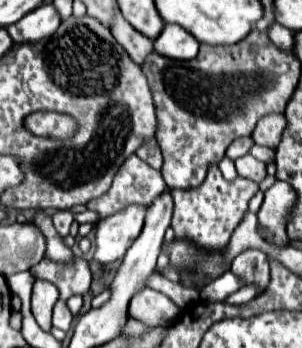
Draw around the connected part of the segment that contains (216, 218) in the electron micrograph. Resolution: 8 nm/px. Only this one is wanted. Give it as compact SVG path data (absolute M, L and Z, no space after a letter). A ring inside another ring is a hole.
M212 166L206 180L200 186L196 186L196 190L172 190L172 198L174 198L172 224L174 224L176 236L188 238L210 250L224 248L234 228L242 220L242 214L246 212L250 198L256 192L258 192L258 184L244 180L244 178L236 178L228 182L220 174L218 166Z

